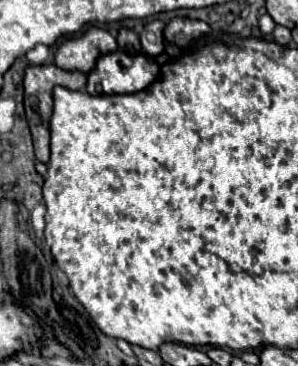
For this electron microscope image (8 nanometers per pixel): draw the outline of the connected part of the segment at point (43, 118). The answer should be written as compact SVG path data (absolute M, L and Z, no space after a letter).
M29 65L25 69L25 117L31 127L33 145L35 145L35 157L41 163L49 161L49 119L53 113L53 87L63 85L67 89L83 89L87 83L87 75L81 71L65 71L55 65Z

